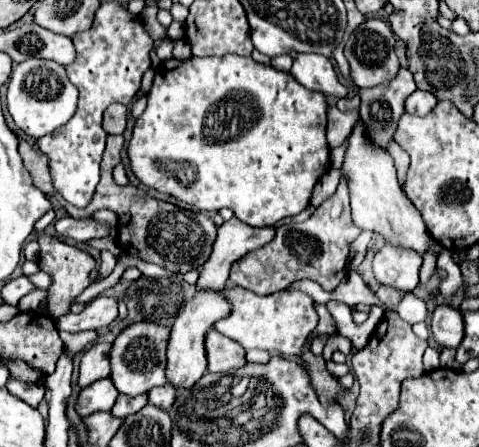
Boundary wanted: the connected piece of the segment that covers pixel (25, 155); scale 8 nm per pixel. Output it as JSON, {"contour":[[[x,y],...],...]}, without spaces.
{"contour":[[[20,135],[18,139],[20,139],[20,155],[24,161],[24,167],[30,171],[34,185],[46,195],[52,195],[55,189],[49,173],[49,160],[44,157],[44,153],[32,151],[32,145],[24,139],[24,135]]]}

